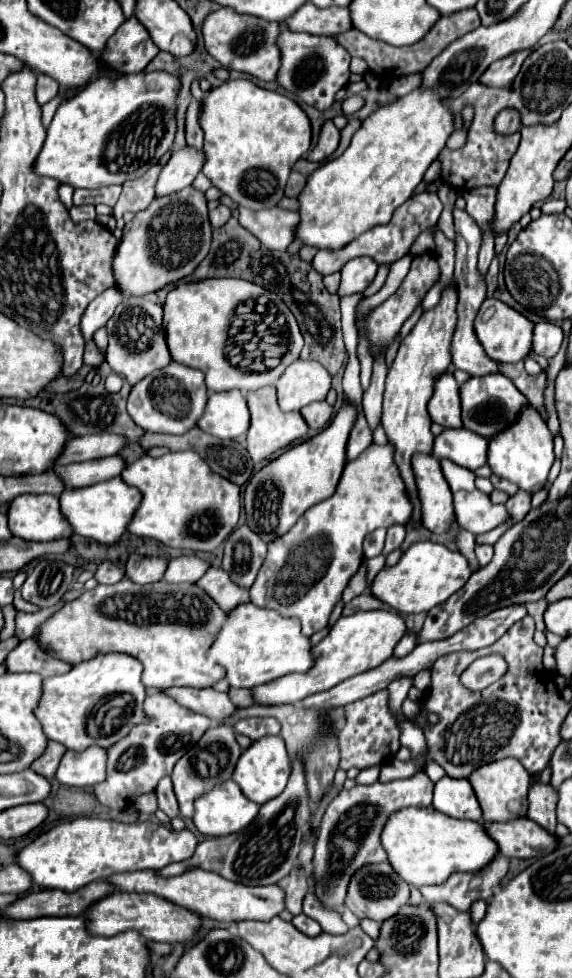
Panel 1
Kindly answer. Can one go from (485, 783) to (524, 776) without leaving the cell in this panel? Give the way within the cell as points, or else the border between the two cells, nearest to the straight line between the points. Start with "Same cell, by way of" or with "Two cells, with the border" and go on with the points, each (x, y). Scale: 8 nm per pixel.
Same cell, by way of (497, 781)

